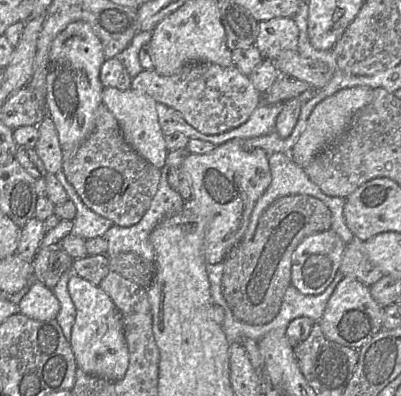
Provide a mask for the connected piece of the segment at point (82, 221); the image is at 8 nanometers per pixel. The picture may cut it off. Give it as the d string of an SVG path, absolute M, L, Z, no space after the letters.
M63 170L58 171L55 176L76 207L76 216L72 220L73 228L70 235L85 240L103 236L114 223L85 206L74 187L68 182Z

